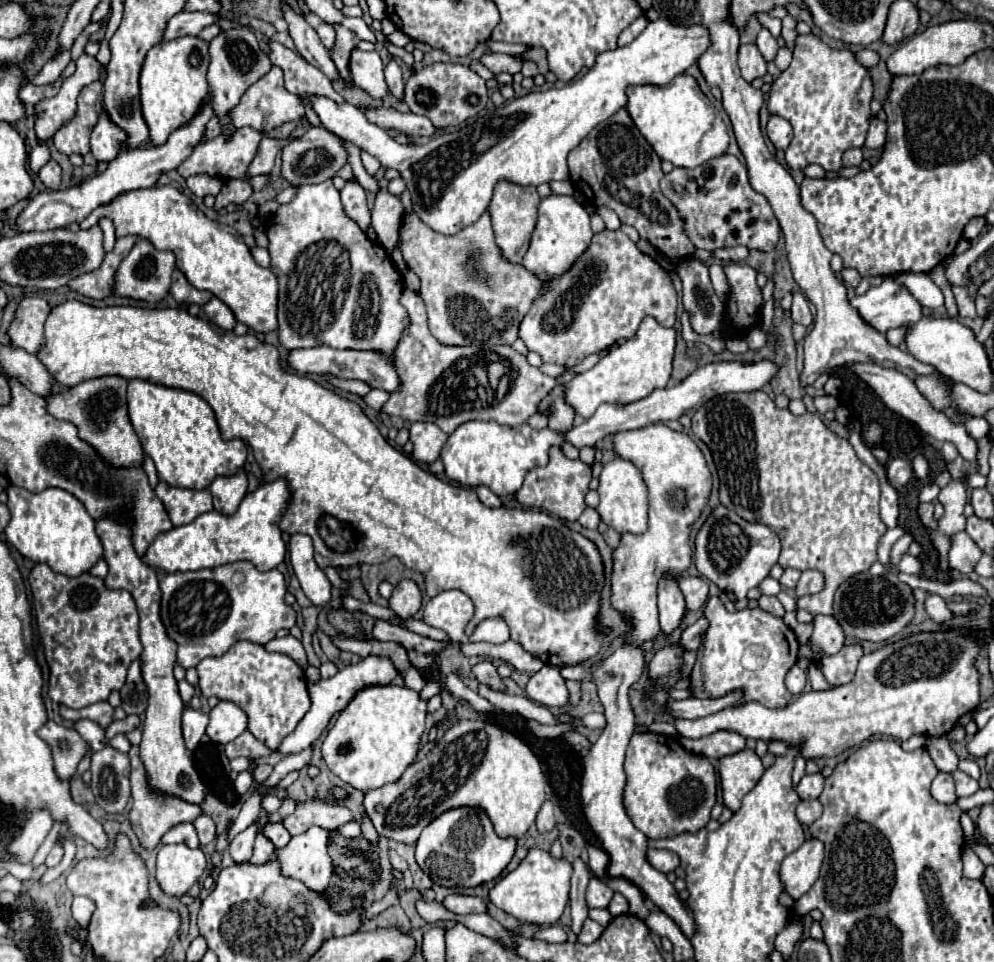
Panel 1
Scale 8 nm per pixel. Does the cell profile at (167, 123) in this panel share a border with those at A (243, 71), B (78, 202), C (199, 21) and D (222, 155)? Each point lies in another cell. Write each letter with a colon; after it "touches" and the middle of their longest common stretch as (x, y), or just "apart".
A: touches (207, 70)
B: touches (182, 125)
C: touches (180, 37)
D: apart

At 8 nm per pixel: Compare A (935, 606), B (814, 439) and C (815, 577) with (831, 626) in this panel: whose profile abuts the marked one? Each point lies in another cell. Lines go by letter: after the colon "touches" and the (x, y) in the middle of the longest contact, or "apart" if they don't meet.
A: apart
B: touches (823, 614)
C: apart

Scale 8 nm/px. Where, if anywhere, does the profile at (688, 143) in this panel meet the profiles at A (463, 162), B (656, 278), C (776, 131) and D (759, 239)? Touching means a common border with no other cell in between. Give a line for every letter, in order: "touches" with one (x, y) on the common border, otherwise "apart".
A: touches (649, 84)
B: apart
C: apart
D: touches (701, 164)

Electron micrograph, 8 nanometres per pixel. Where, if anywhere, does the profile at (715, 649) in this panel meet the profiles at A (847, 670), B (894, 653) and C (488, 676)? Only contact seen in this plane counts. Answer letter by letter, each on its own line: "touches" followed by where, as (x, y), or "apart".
A: apart
B: touches (768, 707)
C: apart

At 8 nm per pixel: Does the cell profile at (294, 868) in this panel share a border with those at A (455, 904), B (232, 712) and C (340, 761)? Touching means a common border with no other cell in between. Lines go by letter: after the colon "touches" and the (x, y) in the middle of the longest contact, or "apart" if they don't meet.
A: apart
B: apart
C: apart

